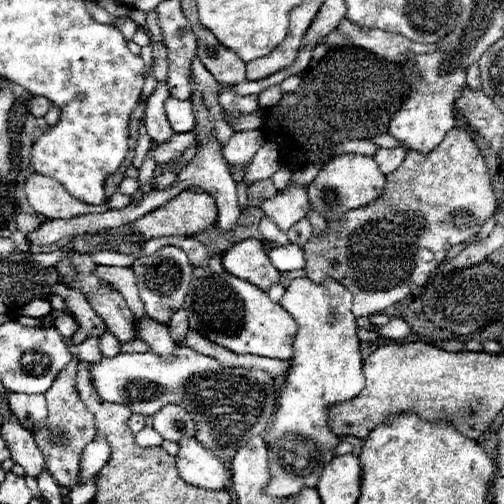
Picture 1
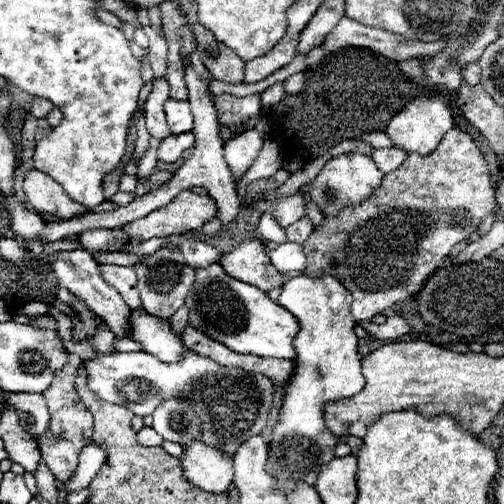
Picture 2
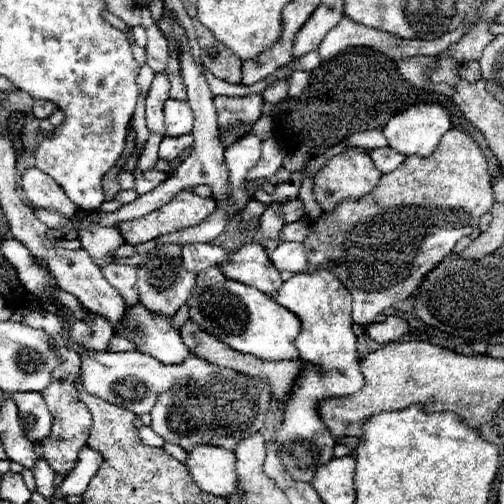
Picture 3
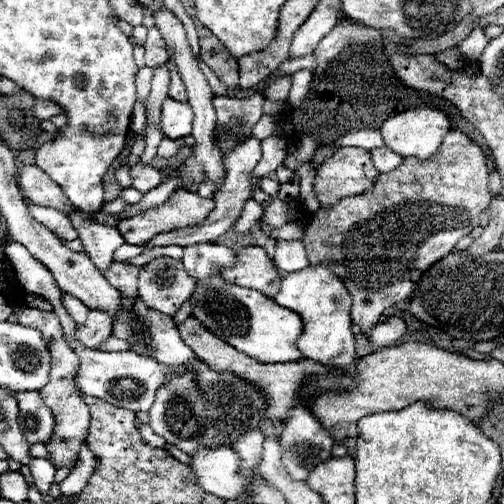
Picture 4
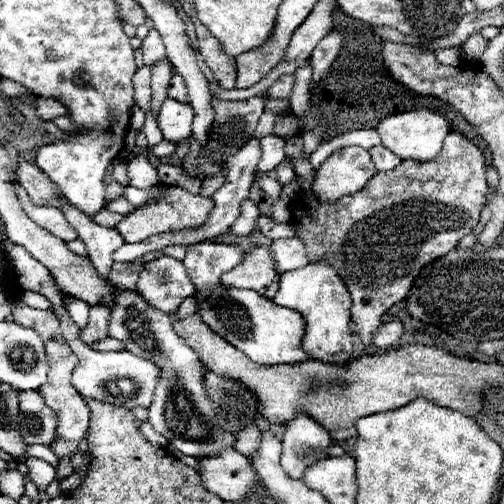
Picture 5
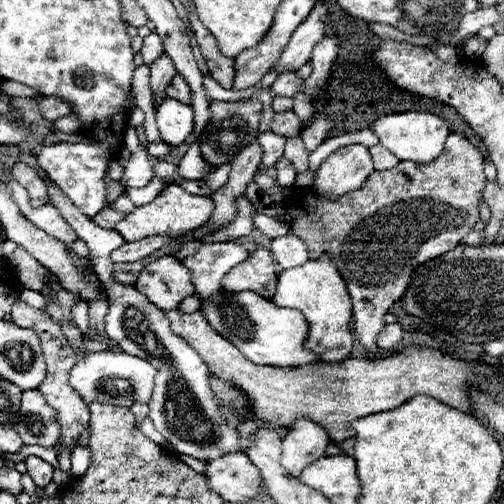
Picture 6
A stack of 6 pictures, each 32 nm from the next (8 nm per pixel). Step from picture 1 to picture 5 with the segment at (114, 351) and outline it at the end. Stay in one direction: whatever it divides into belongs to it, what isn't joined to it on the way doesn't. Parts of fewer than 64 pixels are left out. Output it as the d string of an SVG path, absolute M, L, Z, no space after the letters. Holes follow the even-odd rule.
M92 306L90 308L90 318L86 328L80 330L80 338L82 342L86 342L88 346L100 342L102 338L108 336L108 308L106 306Z

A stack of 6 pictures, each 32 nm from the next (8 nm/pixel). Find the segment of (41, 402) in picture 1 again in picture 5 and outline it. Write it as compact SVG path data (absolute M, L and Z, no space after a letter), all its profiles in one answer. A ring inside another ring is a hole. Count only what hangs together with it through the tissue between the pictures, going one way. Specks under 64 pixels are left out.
M20 392L20 414L18 426L26 444L50 446L56 438L56 414L44 404L40 392Z

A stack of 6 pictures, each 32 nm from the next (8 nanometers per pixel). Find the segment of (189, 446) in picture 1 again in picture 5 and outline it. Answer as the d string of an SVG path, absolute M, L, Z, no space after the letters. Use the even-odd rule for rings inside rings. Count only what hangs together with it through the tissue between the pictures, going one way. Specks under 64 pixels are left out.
M236 450L206 456L204 460L198 460L198 466L204 488L222 500L242 500L246 494L256 492L256 486L260 484L254 466Z

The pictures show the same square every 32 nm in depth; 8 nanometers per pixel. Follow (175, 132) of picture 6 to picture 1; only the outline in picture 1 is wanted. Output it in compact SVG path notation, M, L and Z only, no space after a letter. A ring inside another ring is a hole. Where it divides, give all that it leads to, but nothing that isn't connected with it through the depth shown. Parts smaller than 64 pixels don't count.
M170 96L164 102L164 110L166 110L166 116L168 116L174 132L194 130L194 112L192 112L190 100L176 100Z

